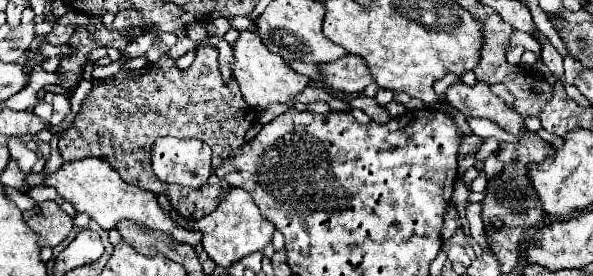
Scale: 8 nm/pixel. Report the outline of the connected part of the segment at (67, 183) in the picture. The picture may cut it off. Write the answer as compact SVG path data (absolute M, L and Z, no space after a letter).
M83 158L83 160L63 162L59 170L45 174L43 184L53 186L59 192L59 196L73 202L77 212L87 212L91 216L91 220L95 220L103 230L115 228L115 224L119 220L135 220L135 222L145 224L147 228L171 234L177 242L185 242L191 246L201 242L199 232L185 230L185 228L177 226L177 222L169 218L169 214L161 212L155 194L147 194L145 190L139 190L137 186L125 184L119 178L119 174L115 174L115 170L111 170L111 166L107 166L107 162L101 162L99 158Z

